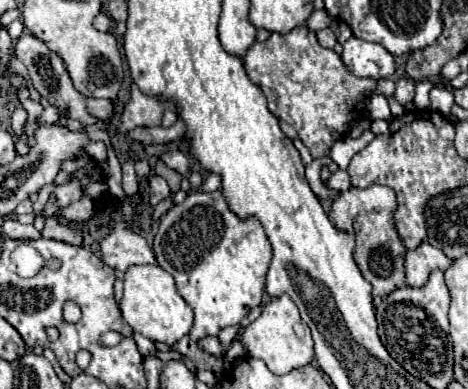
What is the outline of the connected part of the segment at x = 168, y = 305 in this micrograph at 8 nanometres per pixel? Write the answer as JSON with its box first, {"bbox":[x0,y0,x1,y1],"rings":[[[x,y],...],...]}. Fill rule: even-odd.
{"bbox":[120,265,194,345],"rings":[[[132,265],[124,277],[124,297],[120,301],[120,311],[126,323],[140,335],[174,345],[178,339],[188,335],[194,313],[192,307],[178,295],[174,277],[158,265]]]}

